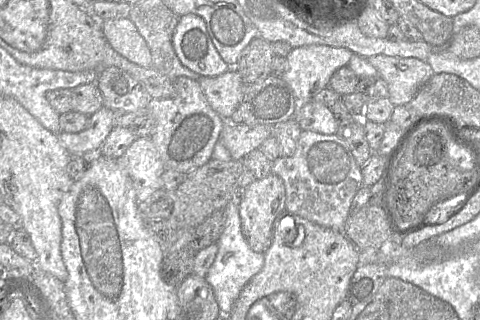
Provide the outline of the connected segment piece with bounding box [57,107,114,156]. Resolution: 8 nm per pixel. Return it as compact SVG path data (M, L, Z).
M102 107L89 116L87 127L78 133L60 131L57 136L60 143L70 154L99 154L99 149L113 125L113 111Z

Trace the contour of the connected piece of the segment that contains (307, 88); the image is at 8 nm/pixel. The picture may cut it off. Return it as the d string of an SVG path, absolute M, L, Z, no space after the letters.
M308 45L293 48L287 55L287 71L281 78L291 88L295 98L300 103L311 100L322 89L328 87L332 75L341 67L348 66L353 55L347 48L327 45Z

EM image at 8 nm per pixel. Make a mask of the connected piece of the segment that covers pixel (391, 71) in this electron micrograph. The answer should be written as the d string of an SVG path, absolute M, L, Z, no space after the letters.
M374 55L367 58L388 85L388 99L394 106L408 104L434 75L431 66L417 58Z

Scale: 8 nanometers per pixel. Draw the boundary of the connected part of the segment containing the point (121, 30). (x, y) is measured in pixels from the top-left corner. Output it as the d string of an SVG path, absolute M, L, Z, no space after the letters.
M129 18L106 20L101 23L101 28L118 54L141 67L152 67L149 47Z

